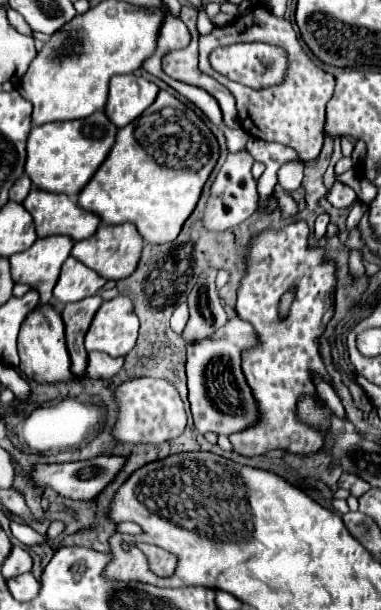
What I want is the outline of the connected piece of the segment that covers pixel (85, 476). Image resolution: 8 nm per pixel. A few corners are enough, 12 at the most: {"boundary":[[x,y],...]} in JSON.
{"boundary":[[125,456],[37,466],[57,494],[93,502],[123,470]]}

